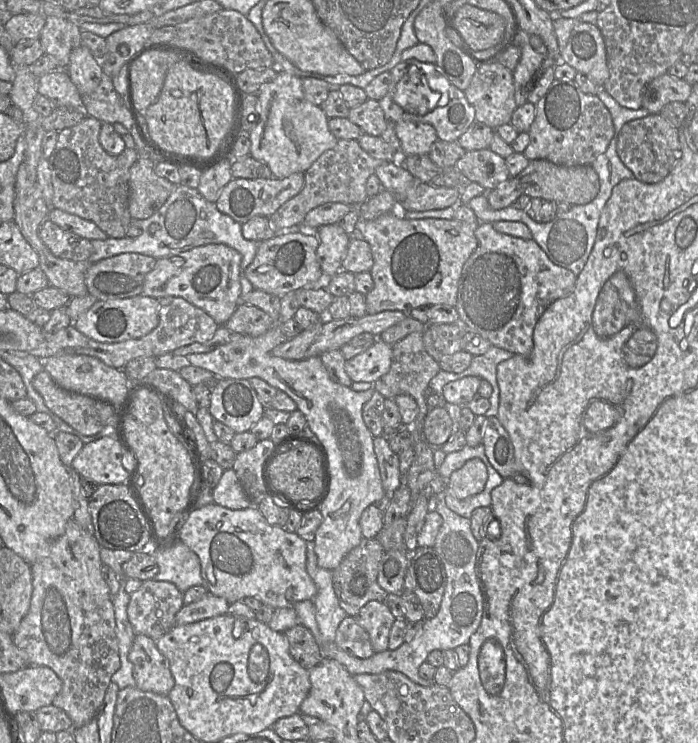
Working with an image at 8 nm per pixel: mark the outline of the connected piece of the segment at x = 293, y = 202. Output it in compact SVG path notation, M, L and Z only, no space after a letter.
M338 140L337 144L325 151L310 167L309 169L307 169L307 171L304 173L305 176L305 181L304 181L304 186L302 188L302 190L295 195L294 197L292 197L291 199L289 199L288 201L286 201L274 214L272 214L269 217L269 223L270 226L272 227L272 229L274 231L276 231L276 233L284 233L284 232L289 232L290 230L294 230L296 229L298 226L300 226L305 218L305 216L308 214L308 212L310 212L312 209L323 205L325 203L344 203L344 204L348 204L351 206L360 206L361 204L363 204L367 199L368 199L368 195L366 192L366 182L367 179L369 178L370 175L375 174L375 170L377 168L377 166L380 164L380 162L386 162L386 161L378 161L374 158L372 158L366 151L364 151L361 146L359 145L357 140Z

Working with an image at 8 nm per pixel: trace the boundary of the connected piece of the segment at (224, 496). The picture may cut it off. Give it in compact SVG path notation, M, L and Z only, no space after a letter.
M232 468L224 470L220 481L213 489L213 496L214 503L232 510L256 507L252 505Z

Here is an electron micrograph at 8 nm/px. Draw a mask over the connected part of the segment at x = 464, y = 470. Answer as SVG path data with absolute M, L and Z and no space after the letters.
M471 458L452 472L446 494L450 493L457 499L474 496L484 490L487 479L488 471L484 462L480 458Z

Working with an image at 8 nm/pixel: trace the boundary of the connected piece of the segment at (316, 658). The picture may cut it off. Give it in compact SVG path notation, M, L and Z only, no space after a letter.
M299 623L284 634L291 656L303 668L310 670L321 662L322 657L318 644L308 628Z

